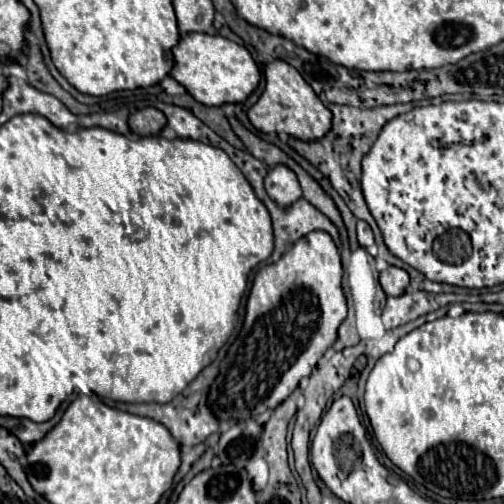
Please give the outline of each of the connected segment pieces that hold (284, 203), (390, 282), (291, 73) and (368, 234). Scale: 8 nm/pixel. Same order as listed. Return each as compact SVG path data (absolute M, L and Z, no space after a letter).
M284 166L270 168L270 170L268 170L268 176L266 176L266 180L264 180L264 184L266 184L268 196L270 196L280 208L292 206L292 204L302 196L302 190L300 190L300 184L298 184L296 174L294 174L290 168L284 168Z
M388 266L384 272L380 272L380 284L388 296L402 296L408 288L408 282L410 278L402 268Z
M274 60L266 64L264 68L266 88L258 102L248 110L248 118L256 130L262 134L288 134L292 138L314 142L324 138L324 134L332 128L332 112L322 104L322 100L316 96L312 86L300 76L296 68L282 60Z
M358 220L356 224L356 230L358 230L358 242L362 248L368 248L374 244L374 236L372 236L372 230L368 224L364 224L364 220Z

